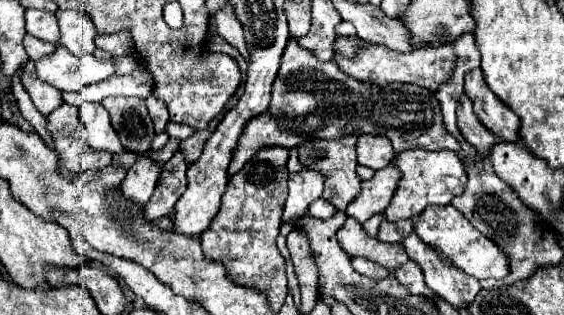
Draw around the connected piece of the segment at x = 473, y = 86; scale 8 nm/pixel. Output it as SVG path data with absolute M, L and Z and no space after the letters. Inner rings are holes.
M475 68L471 72L467 72L465 76L465 94L471 98L473 102L473 112L477 114L479 122L493 132L499 140L519 140L519 116L515 112L511 112L511 108L507 108L485 84L481 68Z

